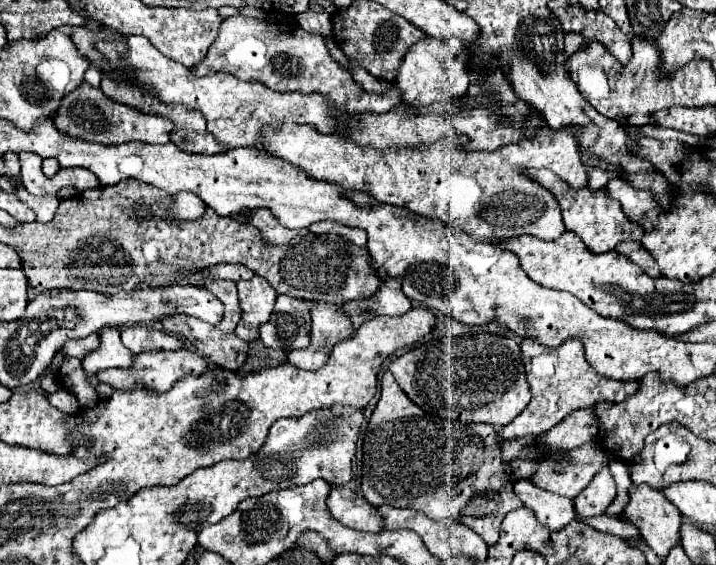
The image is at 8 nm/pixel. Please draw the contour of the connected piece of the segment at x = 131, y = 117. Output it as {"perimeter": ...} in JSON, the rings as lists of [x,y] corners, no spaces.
{"perimeter":[[[83,83],[79,89],[75,89],[73,93],[65,95],[61,99],[61,107],[53,121],[61,133],[65,133],[73,139],[97,141],[103,145],[119,145],[125,141],[165,144],[170,141],[169,133],[173,129],[171,121],[167,121],[163,117],[151,117],[133,107],[115,103],[115,101],[107,99],[101,89],[93,89],[87,83]]]}

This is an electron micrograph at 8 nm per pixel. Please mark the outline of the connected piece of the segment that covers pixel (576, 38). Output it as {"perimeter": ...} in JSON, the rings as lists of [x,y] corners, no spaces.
{"perimeter":[[[565,33],[565,55],[573,55],[579,47],[583,47],[587,43],[587,39],[583,39],[581,35],[575,33]]]}

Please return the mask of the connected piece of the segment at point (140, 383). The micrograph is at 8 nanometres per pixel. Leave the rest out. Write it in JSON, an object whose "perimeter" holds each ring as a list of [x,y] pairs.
{"perimeter":[[[179,349],[179,351],[151,351],[151,353],[141,353],[135,355],[133,361],[133,369],[109,369],[109,371],[101,371],[97,373],[97,379],[103,383],[109,383],[113,389],[119,391],[131,391],[137,387],[149,389],[149,391],[169,391],[179,379],[183,379],[183,375],[203,375],[209,369],[207,359],[203,359],[201,355],[197,355],[195,351],[189,349]]]}

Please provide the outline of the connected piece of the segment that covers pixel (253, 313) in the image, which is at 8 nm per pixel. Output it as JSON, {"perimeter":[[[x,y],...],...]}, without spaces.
{"perimeter":[[[255,275],[249,281],[237,283],[237,289],[243,319],[237,323],[235,333],[245,341],[253,341],[259,337],[259,323],[265,323],[269,319],[277,293],[267,283],[267,279],[259,279],[259,275]]]}

